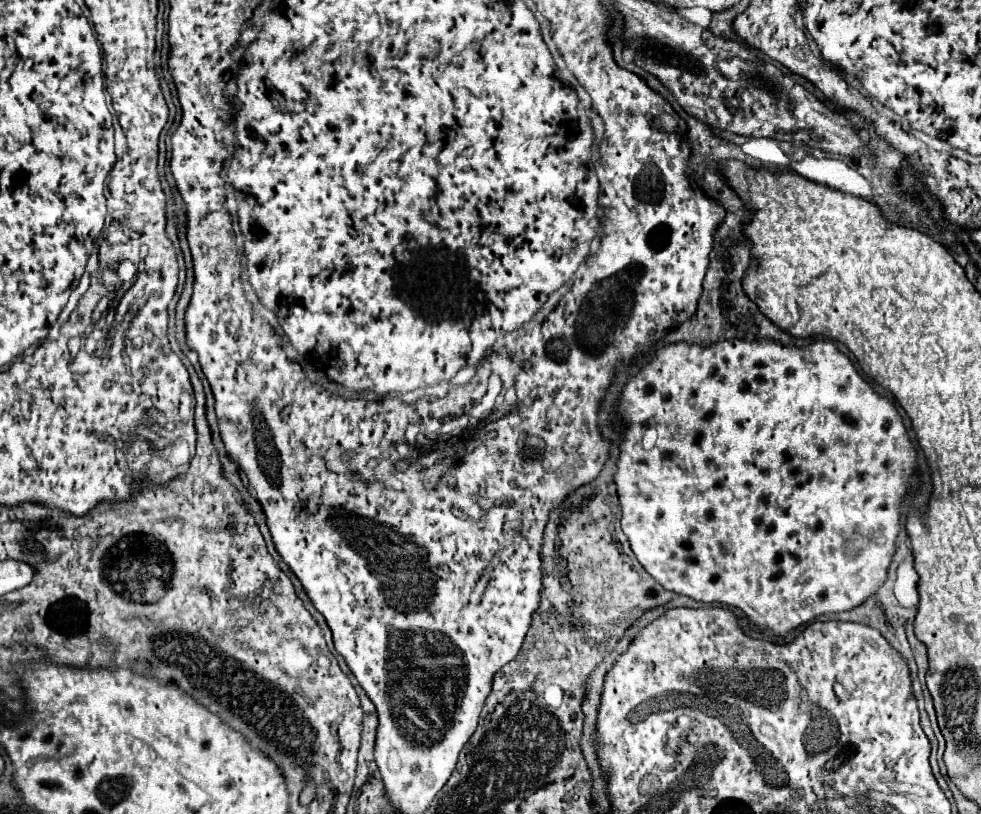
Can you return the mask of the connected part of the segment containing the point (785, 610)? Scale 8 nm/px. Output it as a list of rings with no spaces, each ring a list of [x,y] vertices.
[[[722,340],[708,348],[684,342],[670,344],[660,348],[654,360],[626,384],[618,405],[619,428],[624,428],[621,436],[624,442],[620,444],[614,480],[622,506],[622,532],[628,536],[638,562],[666,590],[708,604],[716,602],[740,608],[750,618],[750,624],[780,636],[816,616],[852,610],[882,586],[894,554],[894,540],[900,530],[898,506],[904,500],[904,494],[916,484],[912,478],[916,470],[916,452],[894,404],[888,398],[878,396],[856,372],[852,360],[832,342],[814,342],[806,348],[780,346],[770,340]]]

